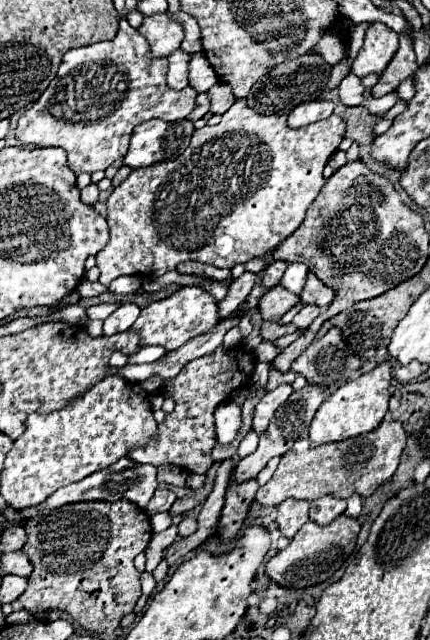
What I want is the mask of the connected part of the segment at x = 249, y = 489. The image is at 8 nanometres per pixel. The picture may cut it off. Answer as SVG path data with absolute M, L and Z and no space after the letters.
M231 477L225 493L223 513L219 519L219 535L223 537L223 541L233 539L241 529L241 523L249 511L249 503L253 501L257 489L259 485L255 479L239 483L235 477Z

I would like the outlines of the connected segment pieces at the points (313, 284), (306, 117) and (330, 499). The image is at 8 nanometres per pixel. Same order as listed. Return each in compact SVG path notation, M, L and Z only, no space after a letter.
M309 273L299 297L301 297L301 303L305 303L305 305L313 303L319 307L327 307L333 301L333 289L325 287L313 273Z
M317 99L317 101L309 101L309 103L301 103L297 105L291 113L289 113L289 127L303 127L309 123L315 123L319 119L325 119L333 113L335 103L333 101L325 101L325 99Z
M325 495L321 499L315 499L311 503L311 509L309 509L309 519L319 523L319 525L327 525L331 523L337 515L341 515L347 507L347 501L345 499L339 499L335 495Z

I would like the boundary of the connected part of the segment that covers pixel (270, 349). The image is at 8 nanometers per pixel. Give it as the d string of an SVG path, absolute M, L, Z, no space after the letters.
M263 341L257 349L255 349L255 355L257 355L257 359L259 361L265 361L265 363L269 363L269 361L273 361L275 357L277 357L277 349L275 349L275 345L271 343L271 341Z

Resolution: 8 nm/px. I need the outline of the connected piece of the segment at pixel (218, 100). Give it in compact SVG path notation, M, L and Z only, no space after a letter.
M215 83L207 91L207 95L211 99L211 113L217 113L217 115L223 115L235 101L235 95L233 95L231 87L225 85L225 83Z

